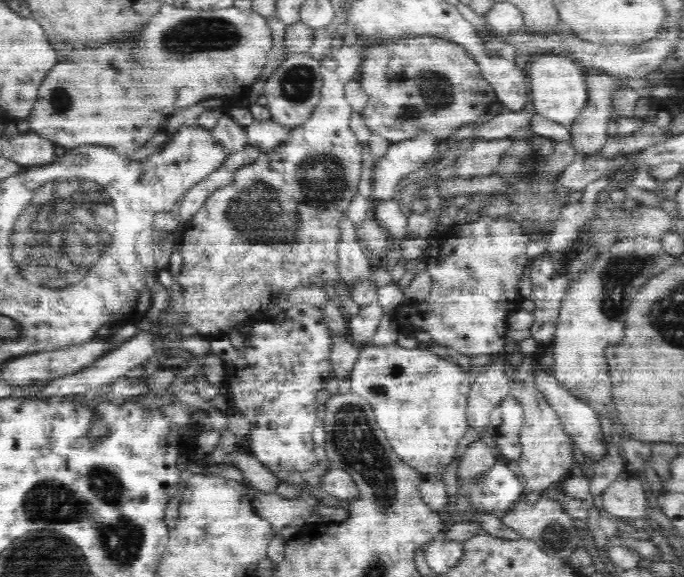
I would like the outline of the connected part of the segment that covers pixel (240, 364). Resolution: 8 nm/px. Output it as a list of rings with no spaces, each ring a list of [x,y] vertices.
[[[302,302],[296,304],[292,310],[286,310],[285,319],[279,325],[274,325],[272,318],[268,318],[266,322],[256,322],[250,336],[250,348],[246,350],[234,350],[228,338],[210,342],[210,352],[219,356],[226,364],[224,384],[232,390],[232,400],[250,422],[248,450],[280,480],[286,480],[286,474],[290,472],[308,471],[317,462],[312,441],[312,432],[316,428],[314,396],[330,380],[330,374],[334,373],[329,359],[330,338],[332,336],[328,328],[322,324],[318,308],[314,304]]]

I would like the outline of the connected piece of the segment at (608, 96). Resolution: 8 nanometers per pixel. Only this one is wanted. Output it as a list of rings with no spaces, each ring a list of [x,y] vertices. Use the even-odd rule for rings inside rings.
[[[584,70],[588,81],[588,103],[578,113],[568,128],[572,134],[572,146],[578,154],[594,155],[610,140],[608,122],[613,118],[612,94],[626,81],[598,70]]]

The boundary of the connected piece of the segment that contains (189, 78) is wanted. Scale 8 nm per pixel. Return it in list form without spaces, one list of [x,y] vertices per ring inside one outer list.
[[[163,3],[156,18],[142,30],[134,48],[76,48],[70,56],[58,62],[40,84],[36,104],[27,119],[30,131],[65,149],[104,144],[128,157],[142,148],[147,139],[160,132],[160,128],[166,132],[166,124],[156,122],[158,112],[171,115],[208,98],[221,98],[226,109],[238,104],[242,106],[244,100],[248,101],[250,86],[262,75],[271,50],[272,34],[267,20],[254,10],[234,6],[226,9],[188,9]]]

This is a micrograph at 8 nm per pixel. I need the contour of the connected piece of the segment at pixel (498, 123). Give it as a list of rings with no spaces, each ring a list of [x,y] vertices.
[[[528,103],[521,111],[508,111],[499,113],[489,121],[476,126],[472,135],[477,140],[499,140],[510,138],[515,132],[530,130],[530,122],[534,116],[535,108]]]

